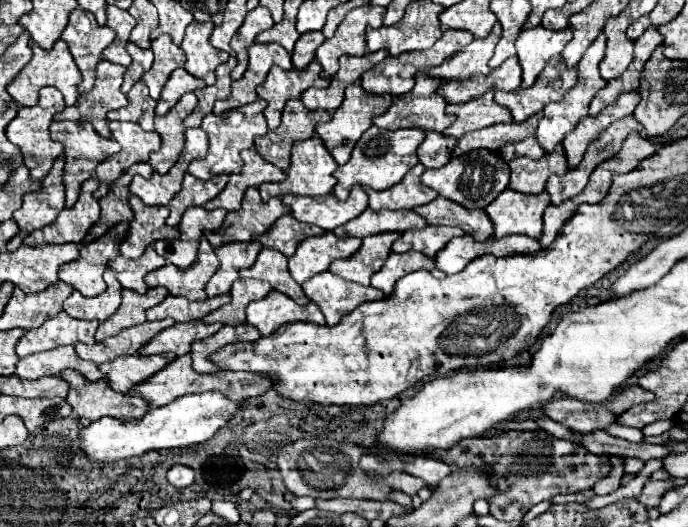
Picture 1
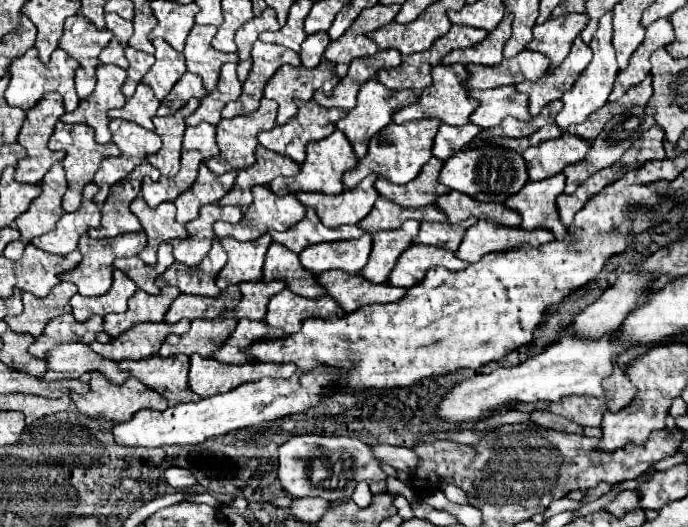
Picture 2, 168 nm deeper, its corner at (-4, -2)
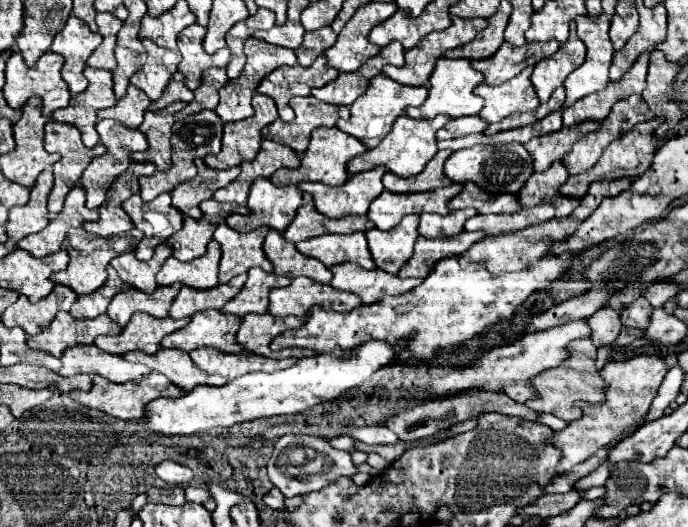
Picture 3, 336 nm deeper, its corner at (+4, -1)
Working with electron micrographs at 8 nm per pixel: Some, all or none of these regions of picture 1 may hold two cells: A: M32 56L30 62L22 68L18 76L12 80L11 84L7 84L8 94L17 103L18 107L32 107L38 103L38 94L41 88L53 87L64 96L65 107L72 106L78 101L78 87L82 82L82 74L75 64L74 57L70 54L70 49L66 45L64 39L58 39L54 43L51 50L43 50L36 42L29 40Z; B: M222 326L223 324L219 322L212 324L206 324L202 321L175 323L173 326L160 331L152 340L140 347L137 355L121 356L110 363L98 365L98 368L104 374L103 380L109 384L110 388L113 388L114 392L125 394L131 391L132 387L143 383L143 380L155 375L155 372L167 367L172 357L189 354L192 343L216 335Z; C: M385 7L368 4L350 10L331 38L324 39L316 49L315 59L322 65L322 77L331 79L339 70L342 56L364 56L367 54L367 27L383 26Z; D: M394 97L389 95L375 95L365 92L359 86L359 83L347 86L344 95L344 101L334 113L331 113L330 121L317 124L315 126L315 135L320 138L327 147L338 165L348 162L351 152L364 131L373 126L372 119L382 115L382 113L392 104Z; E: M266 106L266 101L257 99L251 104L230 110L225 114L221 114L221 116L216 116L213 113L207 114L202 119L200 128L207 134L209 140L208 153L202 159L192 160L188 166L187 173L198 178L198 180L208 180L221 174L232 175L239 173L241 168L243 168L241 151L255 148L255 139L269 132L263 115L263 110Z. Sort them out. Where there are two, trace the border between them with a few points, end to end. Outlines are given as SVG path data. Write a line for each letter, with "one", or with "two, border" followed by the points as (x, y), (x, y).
A: one
B: two, border (137, 355), (169, 353), (172, 356)
C: one
D: one
E: one

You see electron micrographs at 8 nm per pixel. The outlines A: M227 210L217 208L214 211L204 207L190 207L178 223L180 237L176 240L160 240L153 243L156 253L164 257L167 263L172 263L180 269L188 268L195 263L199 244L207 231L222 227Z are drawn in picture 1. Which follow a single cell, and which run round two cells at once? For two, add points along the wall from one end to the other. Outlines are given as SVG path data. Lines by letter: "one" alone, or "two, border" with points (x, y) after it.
A: one

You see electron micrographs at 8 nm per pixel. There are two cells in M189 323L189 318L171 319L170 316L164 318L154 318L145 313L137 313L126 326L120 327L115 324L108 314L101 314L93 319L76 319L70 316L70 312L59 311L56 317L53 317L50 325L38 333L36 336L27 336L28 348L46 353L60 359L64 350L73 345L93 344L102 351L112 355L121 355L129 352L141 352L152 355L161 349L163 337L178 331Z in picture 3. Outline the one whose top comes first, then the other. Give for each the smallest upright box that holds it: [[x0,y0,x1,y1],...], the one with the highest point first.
[[27,311,120,359],[93,313,189,355]]

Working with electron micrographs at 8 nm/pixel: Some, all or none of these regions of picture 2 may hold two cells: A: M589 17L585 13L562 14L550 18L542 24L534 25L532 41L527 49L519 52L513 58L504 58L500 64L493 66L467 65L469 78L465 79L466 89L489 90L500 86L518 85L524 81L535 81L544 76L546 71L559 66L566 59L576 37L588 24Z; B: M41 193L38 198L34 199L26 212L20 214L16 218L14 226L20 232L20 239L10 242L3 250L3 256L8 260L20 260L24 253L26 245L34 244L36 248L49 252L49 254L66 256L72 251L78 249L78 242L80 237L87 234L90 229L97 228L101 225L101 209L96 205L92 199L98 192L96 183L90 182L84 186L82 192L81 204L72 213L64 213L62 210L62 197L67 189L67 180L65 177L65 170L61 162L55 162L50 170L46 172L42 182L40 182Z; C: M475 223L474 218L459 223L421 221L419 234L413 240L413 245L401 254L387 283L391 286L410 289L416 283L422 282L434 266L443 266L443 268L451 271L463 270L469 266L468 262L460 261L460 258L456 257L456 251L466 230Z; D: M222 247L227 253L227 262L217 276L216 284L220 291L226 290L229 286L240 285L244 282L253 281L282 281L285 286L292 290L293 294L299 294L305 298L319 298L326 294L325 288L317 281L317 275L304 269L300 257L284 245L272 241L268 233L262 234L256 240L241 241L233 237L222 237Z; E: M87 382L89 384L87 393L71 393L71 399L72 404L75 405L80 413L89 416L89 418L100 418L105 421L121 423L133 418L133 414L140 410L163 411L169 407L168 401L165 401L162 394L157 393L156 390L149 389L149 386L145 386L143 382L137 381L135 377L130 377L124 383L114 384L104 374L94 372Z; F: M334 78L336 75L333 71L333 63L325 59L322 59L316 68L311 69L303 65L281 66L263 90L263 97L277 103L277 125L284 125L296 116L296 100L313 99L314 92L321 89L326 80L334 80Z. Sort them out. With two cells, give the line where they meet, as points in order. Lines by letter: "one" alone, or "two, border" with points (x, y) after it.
A: two, border (527, 49), (543, 53), (550, 62), (550, 68)
B: two, border (65, 213), (50, 231), (38, 235), (31, 242)
C: two, border (413, 243), (438, 245), (455, 253)
D: two, border (272, 241), (264, 255), (262, 267), (263, 280)
E: one
F: one

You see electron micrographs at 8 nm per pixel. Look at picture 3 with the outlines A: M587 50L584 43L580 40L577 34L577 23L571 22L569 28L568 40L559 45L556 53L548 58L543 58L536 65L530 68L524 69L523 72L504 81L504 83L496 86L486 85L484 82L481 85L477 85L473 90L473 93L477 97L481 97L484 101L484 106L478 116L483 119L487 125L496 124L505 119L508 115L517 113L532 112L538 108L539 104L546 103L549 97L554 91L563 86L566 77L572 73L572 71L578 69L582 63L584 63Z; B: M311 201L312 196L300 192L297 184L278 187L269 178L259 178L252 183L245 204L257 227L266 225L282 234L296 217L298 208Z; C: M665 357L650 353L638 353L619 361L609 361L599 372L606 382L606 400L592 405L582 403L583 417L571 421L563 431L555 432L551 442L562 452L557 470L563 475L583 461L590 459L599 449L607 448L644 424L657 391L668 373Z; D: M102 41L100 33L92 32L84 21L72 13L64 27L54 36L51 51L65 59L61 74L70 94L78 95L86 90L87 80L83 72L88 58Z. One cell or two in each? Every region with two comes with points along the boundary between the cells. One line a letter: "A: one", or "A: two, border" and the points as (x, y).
A: two, border (533, 66), (528, 75), (528, 80), (535, 91), (536, 100), (539, 103)
B: one
C: one
D: one

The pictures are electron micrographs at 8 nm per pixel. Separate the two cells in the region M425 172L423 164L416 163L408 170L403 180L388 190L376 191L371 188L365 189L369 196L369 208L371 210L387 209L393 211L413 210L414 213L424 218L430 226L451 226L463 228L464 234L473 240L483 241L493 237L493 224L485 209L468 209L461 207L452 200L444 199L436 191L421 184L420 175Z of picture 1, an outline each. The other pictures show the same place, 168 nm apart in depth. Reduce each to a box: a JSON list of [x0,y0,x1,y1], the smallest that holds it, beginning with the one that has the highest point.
[[365,163,438,211],[413,195,493,241]]

